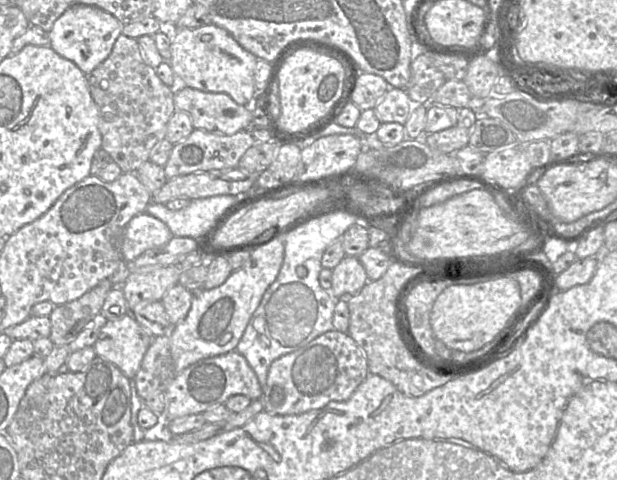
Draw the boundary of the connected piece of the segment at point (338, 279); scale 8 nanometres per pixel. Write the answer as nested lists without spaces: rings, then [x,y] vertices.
[[[345,256],[332,269],[331,294],[335,298],[347,298],[358,294],[368,282],[366,270],[358,257]]]

